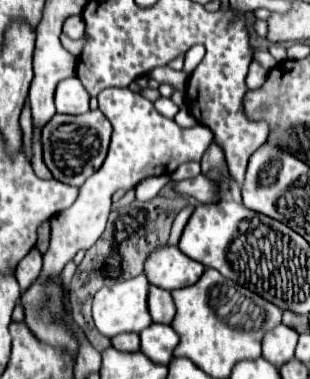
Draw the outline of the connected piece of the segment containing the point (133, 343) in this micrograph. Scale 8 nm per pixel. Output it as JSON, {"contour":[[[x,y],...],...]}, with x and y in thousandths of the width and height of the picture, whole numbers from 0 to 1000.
{"contour":[[[394,879],[361,894],[361,916],[381,926],[452,926],[452,889],[439,879]]]}

